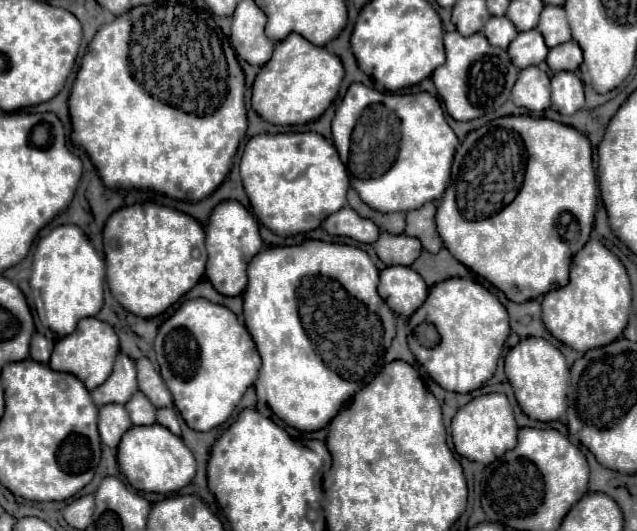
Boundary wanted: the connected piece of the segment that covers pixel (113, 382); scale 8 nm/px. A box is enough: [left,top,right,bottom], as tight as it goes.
[90,352,138,408]

